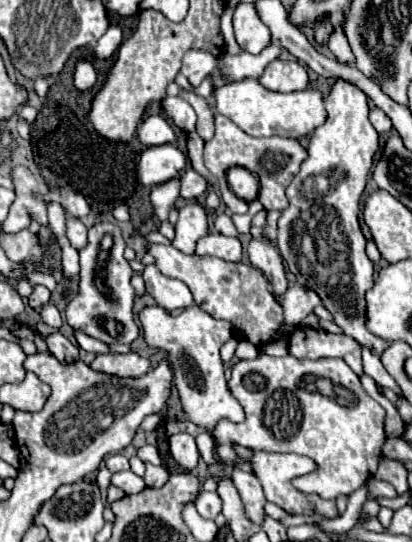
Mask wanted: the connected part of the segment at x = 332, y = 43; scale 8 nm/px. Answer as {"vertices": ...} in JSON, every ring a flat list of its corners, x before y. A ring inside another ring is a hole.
{"vertices":[[335,24,335,32,331,34,331,40,329,40,329,50,345,66,351,66,355,62,355,56,353,56,351,48,349,48,343,32,341,32,341,24]]}

